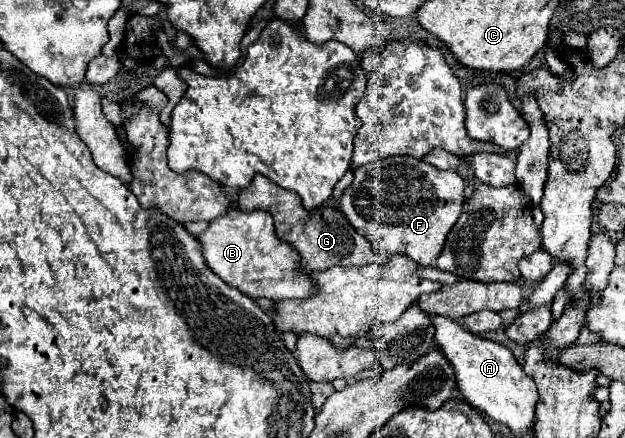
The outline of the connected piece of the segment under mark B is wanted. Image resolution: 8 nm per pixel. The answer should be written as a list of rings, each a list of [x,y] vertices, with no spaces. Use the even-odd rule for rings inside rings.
[[[239,209],[221,215],[209,223],[209,229],[199,237],[207,265],[223,277],[223,281],[239,287],[251,299],[267,297],[273,301],[291,297],[315,295],[317,285],[311,281],[311,271],[303,271],[303,261],[297,251],[277,237],[273,219],[267,211],[243,213]]]

